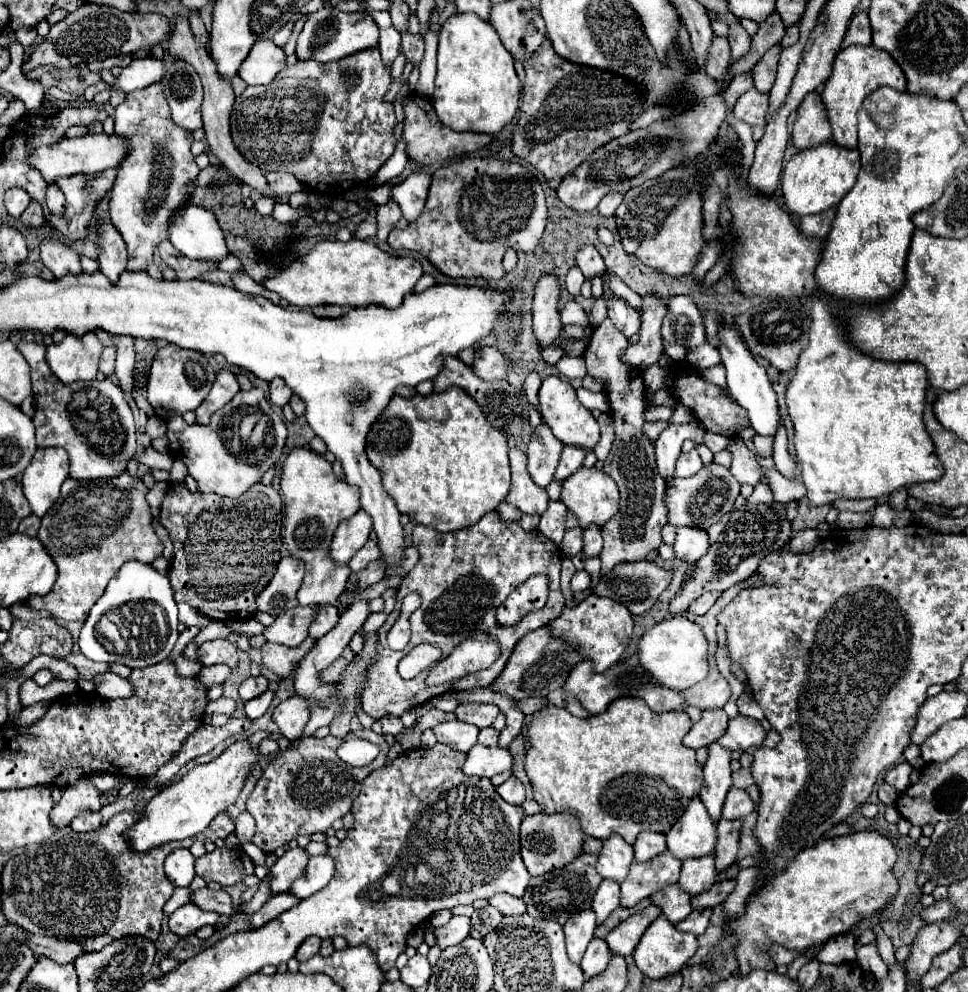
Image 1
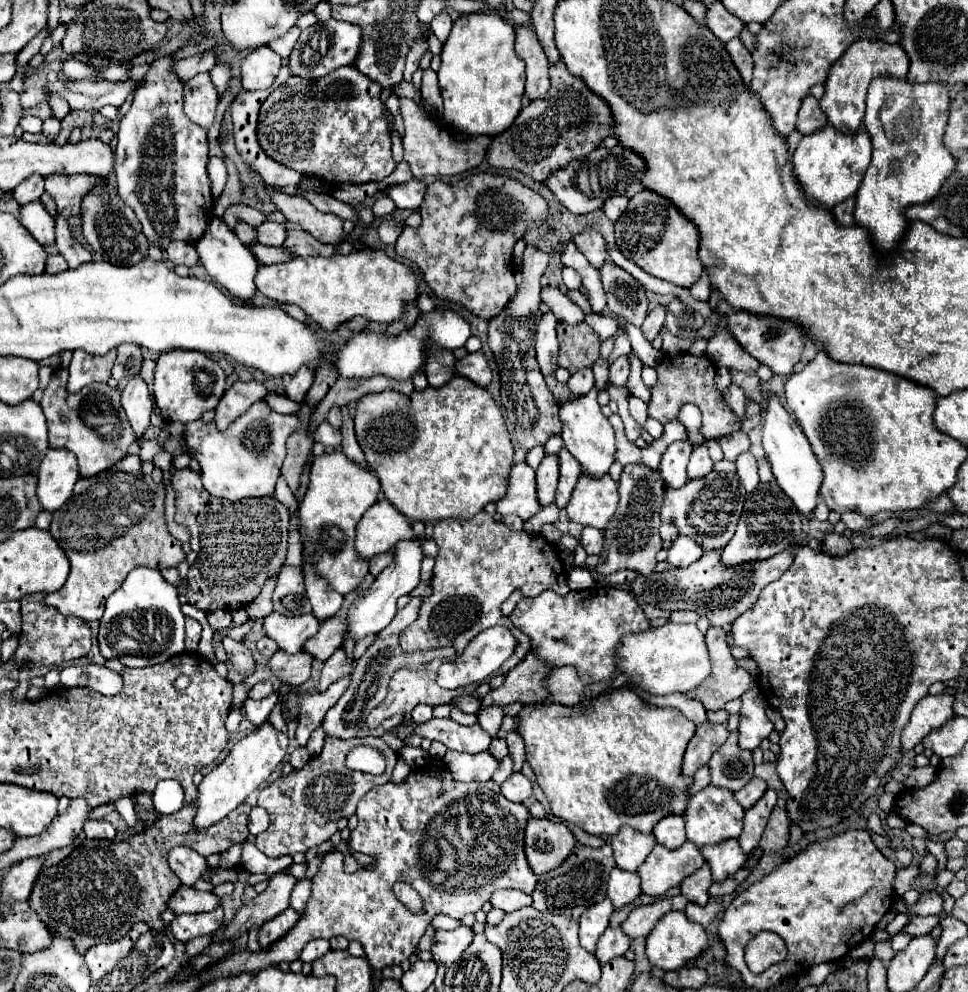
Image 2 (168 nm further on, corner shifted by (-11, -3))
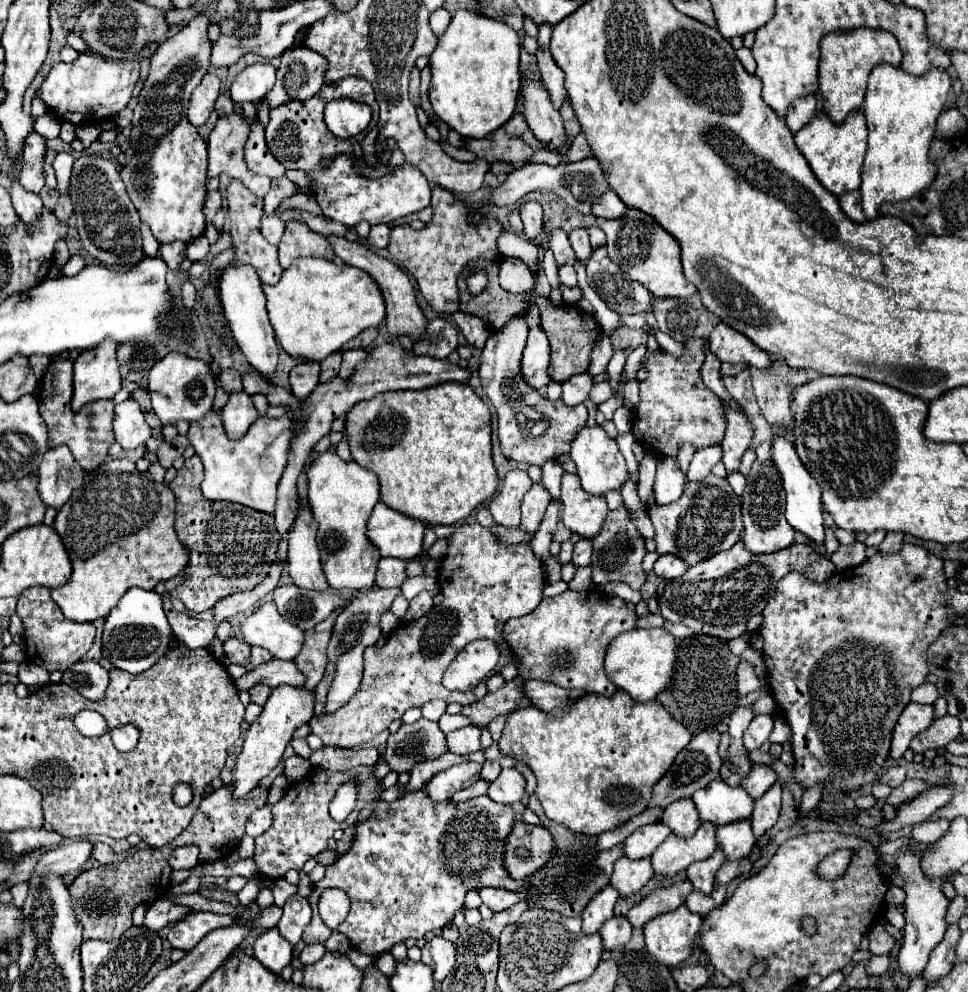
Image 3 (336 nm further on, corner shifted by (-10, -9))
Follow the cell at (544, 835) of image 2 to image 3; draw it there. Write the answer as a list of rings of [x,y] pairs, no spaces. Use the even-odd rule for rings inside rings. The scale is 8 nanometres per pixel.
[[[516,822],[504,842],[504,860],[502,866],[514,880],[524,880],[526,874],[534,874],[550,860],[550,850],[554,850],[552,834],[542,826],[532,826],[526,822]]]

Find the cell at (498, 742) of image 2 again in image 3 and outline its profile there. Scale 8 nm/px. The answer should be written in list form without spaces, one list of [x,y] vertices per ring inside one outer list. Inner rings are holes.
[[[484,762],[482,764],[482,772],[480,772],[480,778],[482,780],[486,780],[486,782],[494,782],[496,778],[498,778],[498,774],[500,774],[500,764],[498,762]]]

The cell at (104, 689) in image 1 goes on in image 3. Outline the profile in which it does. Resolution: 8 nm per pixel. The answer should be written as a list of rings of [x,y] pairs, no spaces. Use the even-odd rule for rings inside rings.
[[[80,660],[64,672],[62,682],[74,686],[74,690],[88,700],[104,700],[104,692],[108,688],[108,670],[94,660]]]

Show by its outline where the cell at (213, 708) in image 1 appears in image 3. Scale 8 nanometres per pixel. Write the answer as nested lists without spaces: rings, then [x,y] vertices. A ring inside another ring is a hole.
[[[272,658],[264,666],[258,666],[258,670],[250,670],[244,676],[236,680],[238,690],[250,690],[256,684],[266,684],[270,688],[276,688],[280,684],[290,684],[290,686],[304,686],[302,672],[294,666],[294,662],[288,660],[276,660]]]

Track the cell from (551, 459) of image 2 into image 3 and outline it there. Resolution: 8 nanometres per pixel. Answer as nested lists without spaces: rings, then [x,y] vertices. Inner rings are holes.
[[[534,484],[528,492],[526,492],[526,496],[524,496],[524,500],[522,500],[522,506],[520,506],[520,510],[522,510],[522,522],[520,522],[520,528],[528,534],[528,536],[532,536],[536,530],[538,530],[538,526],[540,526],[540,522],[542,522],[542,518],[544,518],[544,512],[546,512],[546,508],[548,508],[548,504],[550,504],[550,494],[548,494],[548,490],[542,486],[542,484]]]

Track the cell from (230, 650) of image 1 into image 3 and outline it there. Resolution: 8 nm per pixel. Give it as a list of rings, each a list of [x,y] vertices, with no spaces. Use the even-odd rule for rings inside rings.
[[[230,638],[224,644],[224,654],[228,656],[228,660],[232,664],[242,664],[246,666],[250,662],[250,644],[238,640],[238,638]]]

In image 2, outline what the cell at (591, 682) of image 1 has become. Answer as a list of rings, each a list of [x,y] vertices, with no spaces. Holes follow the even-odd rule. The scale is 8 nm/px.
[[[571,666],[553,670],[553,674],[547,678],[547,690],[551,692],[551,698],[563,706],[575,706],[585,696],[585,686],[579,680],[577,670]]]

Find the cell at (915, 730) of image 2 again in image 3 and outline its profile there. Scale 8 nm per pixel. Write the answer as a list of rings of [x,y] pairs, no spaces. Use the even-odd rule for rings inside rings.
[[[910,702],[896,726],[894,726],[894,734],[892,734],[892,744],[890,744],[890,758],[898,760],[904,756],[904,752],[908,750],[910,746],[910,740],[914,738],[914,734],[926,730],[934,720],[934,712],[932,712],[932,706],[926,706],[926,704],[916,704],[916,702]]]

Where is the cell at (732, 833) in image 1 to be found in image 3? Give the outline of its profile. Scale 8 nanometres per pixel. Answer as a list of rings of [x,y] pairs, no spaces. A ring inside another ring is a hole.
[[[776,782],[774,786],[768,788],[768,792],[754,800],[754,812],[752,812],[752,830],[754,836],[760,838],[762,834],[766,834],[778,820],[780,814],[780,796],[782,796],[782,784]]]

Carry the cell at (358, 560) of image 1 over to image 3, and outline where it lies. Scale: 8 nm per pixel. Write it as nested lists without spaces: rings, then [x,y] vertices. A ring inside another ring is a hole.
[[[380,558],[378,572],[376,572],[376,584],[380,588],[392,588],[402,586],[406,580],[406,562],[400,558]]]

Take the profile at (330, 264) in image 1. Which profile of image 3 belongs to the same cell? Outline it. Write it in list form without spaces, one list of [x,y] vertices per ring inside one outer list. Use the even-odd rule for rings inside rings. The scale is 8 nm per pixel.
[[[296,258],[274,286],[262,286],[268,298],[268,314],[280,346],[304,362],[320,362],[338,352],[362,330],[378,326],[386,318],[386,306],[376,282],[350,264],[336,266],[324,258]]]

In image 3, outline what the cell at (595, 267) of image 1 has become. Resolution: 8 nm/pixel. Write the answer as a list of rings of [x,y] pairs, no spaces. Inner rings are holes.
[[[574,228],[570,234],[568,234],[568,240],[570,240],[570,246],[576,254],[578,260],[586,260],[590,256],[590,240],[588,240],[588,232],[584,228]]]

